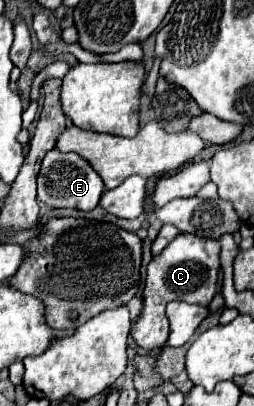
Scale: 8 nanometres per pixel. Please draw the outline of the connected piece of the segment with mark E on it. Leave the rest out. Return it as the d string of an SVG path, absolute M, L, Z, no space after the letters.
M50 150L44 160L38 174L38 200L44 202L50 208L76 208L76 210L94 210L100 202L100 196L104 192L104 182L98 176L98 172L82 160L82 156L74 152L60 152Z

